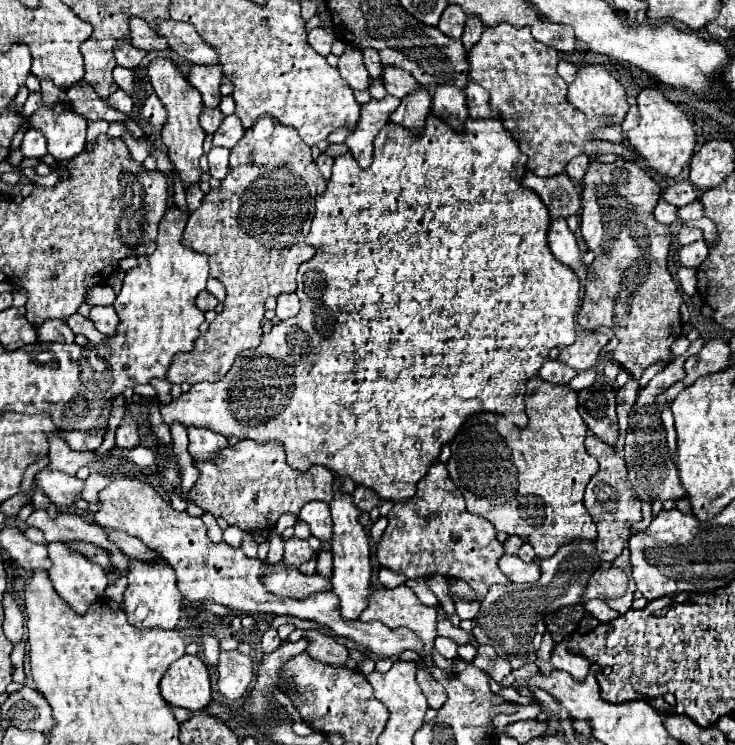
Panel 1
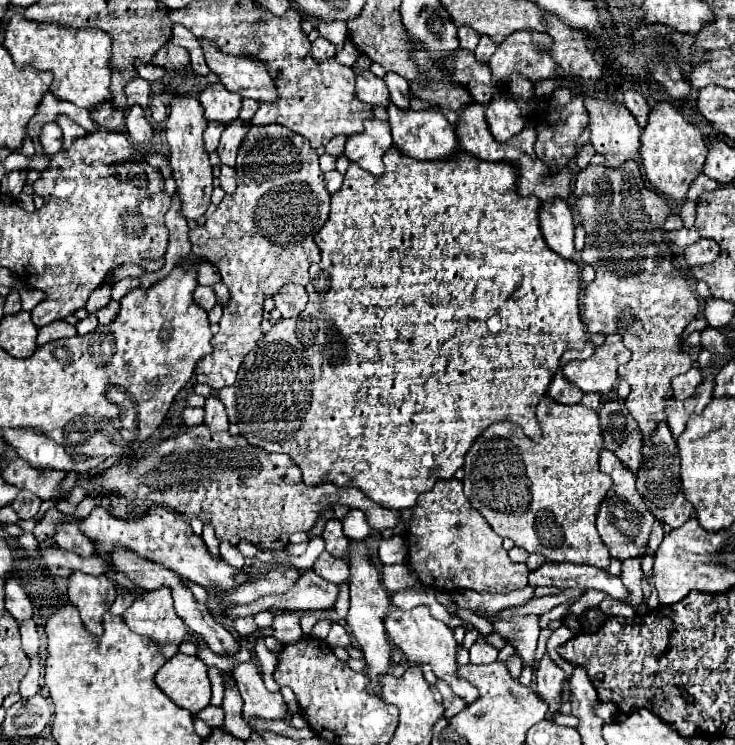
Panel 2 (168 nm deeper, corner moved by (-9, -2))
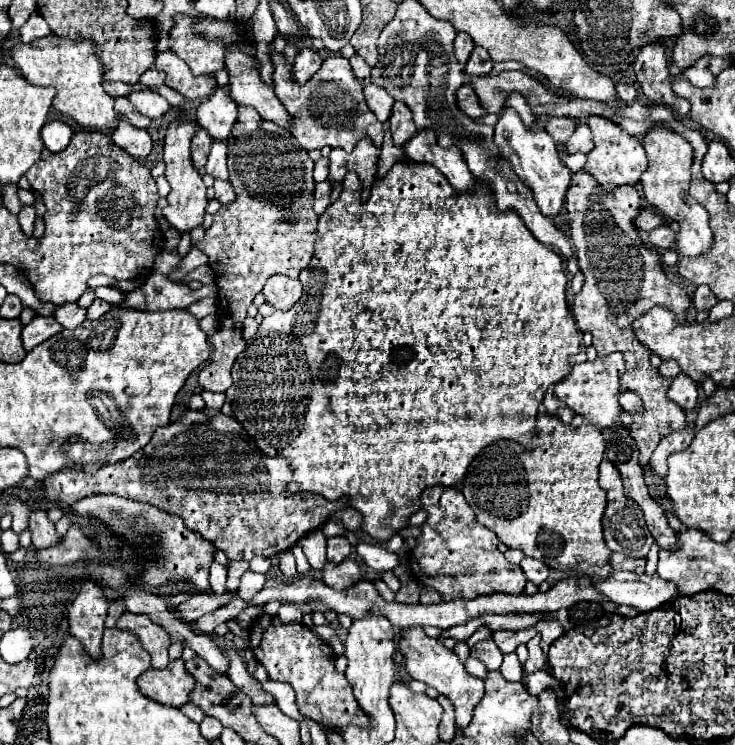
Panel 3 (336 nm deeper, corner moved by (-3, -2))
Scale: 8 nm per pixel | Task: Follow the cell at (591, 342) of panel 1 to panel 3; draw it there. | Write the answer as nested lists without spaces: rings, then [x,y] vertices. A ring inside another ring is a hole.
[[[614,352],[604,358],[596,358],[594,362],[582,362],[574,364],[572,372],[554,386],[554,396],[562,400],[568,408],[574,410],[574,414],[580,414],[586,418],[588,424],[608,430],[608,428],[618,428],[622,426],[620,414],[622,406],[618,404],[620,392],[620,376],[624,374],[624,358],[620,352]]]

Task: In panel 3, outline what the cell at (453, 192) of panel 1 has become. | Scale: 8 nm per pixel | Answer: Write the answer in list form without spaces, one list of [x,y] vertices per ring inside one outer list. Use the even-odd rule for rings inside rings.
[[[398,162],[392,166],[392,170],[386,174],[386,178],[380,178],[374,182],[372,190],[370,190],[370,198],[366,204],[360,202],[360,180],[356,178],[356,174],[348,172],[344,182],[342,182],[342,192],[340,192],[340,198],[336,202],[332,202],[326,212],[318,218],[318,238],[314,242],[314,260],[310,260],[308,268],[304,268],[300,272],[300,282],[304,286],[304,294],[300,298],[300,302],[296,302],[296,306],[292,306],[290,310],[286,312],[274,312],[272,316],[264,318],[258,332],[250,338],[250,342],[246,342],[246,348],[244,352],[236,358],[234,366],[232,366],[232,386],[226,390],[226,396],[230,398],[230,404],[232,404],[232,412],[234,412],[234,418],[244,426],[244,430],[250,434],[250,438],[258,444],[258,448],[268,454],[268,456],[284,456],[288,462],[290,462],[290,468],[294,472],[290,484],[288,484],[288,492],[314,492],[314,494],[320,494],[328,500],[340,500],[342,496],[348,498],[348,506],[352,506],[354,510],[358,510],[362,514],[362,528],[376,540],[380,542],[388,542],[398,530],[406,528],[408,526],[408,518],[412,514],[416,514],[420,508],[422,508],[422,502],[418,500],[422,496],[422,492],[430,486],[456,486],[458,482],[464,480],[464,474],[468,472],[468,466],[470,462],[492,442],[496,440],[514,440],[514,442],[520,442],[520,446],[524,448],[532,448],[532,440],[536,436],[536,416],[538,416],[538,406],[542,404],[542,398],[544,394],[548,392],[550,386],[554,386],[556,382],[560,382],[562,378],[566,378],[572,370],[568,358],[572,354],[578,354],[582,350],[582,334],[568,310],[568,304],[566,304],[566,274],[564,274],[564,268],[562,268],[562,258],[552,252],[548,246],[540,244],[532,234],[530,230],[524,226],[522,218],[516,214],[516,212],[500,212],[496,210],[496,202],[494,202],[494,196],[492,192],[488,190],[486,184],[480,184],[476,182],[476,190],[468,190],[466,194],[460,194],[458,190],[454,190],[448,180],[440,174],[440,172],[430,164],[422,164],[418,162]]]

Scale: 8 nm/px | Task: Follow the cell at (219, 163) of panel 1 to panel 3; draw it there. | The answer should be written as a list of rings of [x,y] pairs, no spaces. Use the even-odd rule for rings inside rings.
[[[216,180],[214,182],[214,190],[216,190],[216,200],[220,204],[230,204],[234,200],[234,190],[232,190],[232,184],[230,182],[222,182],[222,180]]]

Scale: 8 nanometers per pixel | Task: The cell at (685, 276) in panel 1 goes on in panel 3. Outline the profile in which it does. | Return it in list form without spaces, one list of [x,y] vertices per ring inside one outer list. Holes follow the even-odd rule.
[[[698,286],[696,294],[694,294],[694,308],[700,310],[710,310],[716,304],[716,296],[712,294],[712,290],[708,286]]]

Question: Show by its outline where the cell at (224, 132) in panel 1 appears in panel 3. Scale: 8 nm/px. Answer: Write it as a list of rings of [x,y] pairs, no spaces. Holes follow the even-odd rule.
[[[214,142],[212,152],[208,156],[208,162],[204,166],[206,174],[212,178],[228,180],[228,168],[226,168],[226,142]]]

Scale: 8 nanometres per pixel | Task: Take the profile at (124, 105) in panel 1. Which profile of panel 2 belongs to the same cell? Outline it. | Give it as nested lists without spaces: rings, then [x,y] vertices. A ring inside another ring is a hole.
[[[136,104],[128,110],[128,116],[126,116],[126,132],[130,134],[130,138],[136,142],[136,144],[142,144],[142,142],[148,142],[154,128],[150,126],[150,122],[146,120],[146,114],[144,110]]]

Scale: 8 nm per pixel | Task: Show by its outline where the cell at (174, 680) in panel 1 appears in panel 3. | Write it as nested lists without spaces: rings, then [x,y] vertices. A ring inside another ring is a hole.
[[[172,660],[164,670],[150,668],[136,680],[140,694],[154,702],[180,708],[188,702],[188,694],[194,688],[194,678],[186,672],[184,660]]]

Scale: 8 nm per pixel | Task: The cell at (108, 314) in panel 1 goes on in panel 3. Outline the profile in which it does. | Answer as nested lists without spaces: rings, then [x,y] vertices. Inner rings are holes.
[[[94,298],[94,302],[90,304],[90,308],[86,310],[88,312],[88,318],[90,320],[96,320],[96,318],[100,318],[102,314],[106,314],[110,310],[110,304],[108,302],[104,302],[104,300],[100,300],[100,298]]]

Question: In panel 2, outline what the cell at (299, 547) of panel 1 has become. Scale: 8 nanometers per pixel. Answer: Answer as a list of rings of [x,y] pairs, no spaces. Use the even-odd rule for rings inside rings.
[[[324,552],[318,556],[318,562],[314,562],[314,568],[312,568],[316,574],[320,574],[322,578],[326,578],[328,582],[334,582],[334,584],[342,584],[342,582],[348,582],[348,564],[342,560],[342,558],[334,558],[332,554]]]

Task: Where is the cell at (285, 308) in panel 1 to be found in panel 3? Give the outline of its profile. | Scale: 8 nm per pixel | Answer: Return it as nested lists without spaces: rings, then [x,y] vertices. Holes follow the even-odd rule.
[[[274,274],[272,278],[268,278],[262,292],[266,296],[266,302],[272,304],[276,310],[288,310],[300,300],[302,284],[300,280],[294,280],[282,274]]]

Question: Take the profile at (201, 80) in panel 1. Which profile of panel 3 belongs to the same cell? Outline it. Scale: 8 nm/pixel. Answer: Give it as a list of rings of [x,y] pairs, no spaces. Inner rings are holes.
[[[218,88],[210,98],[206,98],[198,106],[198,124],[214,138],[214,140],[228,140],[230,130],[236,122],[238,110],[236,102],[224,88]]]

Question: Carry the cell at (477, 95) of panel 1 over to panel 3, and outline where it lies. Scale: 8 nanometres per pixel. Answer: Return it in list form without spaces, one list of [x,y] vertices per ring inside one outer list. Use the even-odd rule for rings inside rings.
[[[504,108],[504,112],[498,118],[498,124],[494,126],[494,130],[496,130],[494,142],[498,144],[498,148],[504,154],[504,158],[512,164],[512,168],[520,176],[520,180],[532,188],[540,212],[544,216],[548,216],[548,218],[556,218],[560,214],[560,210],[564,208],[566,190],[570,186],[572,174],[560,162],[554,140],[542,128],[542,124],[546,120],[548,120],[548,116],[542,116],[542,118],[538,118],[538,126],[536,128],[526,128],[512,108]]]

